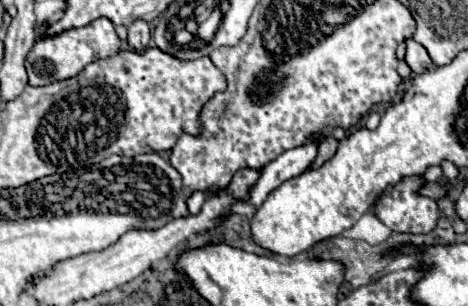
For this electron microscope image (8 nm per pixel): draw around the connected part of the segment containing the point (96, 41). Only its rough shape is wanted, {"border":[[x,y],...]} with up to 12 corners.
{"border":[[108,18],[48,36],[36,28],[30,86],[76,76],[120,50]]}

